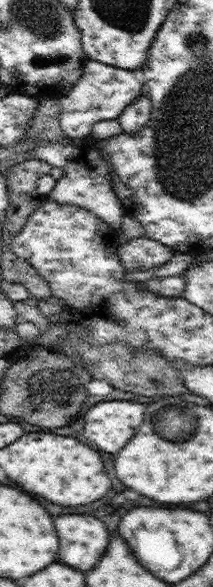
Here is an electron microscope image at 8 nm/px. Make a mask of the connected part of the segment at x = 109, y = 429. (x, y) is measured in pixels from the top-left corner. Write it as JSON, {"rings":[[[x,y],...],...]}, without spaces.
{"rings":[[[111,400],[95,404],[83,418],[83,434],[101,450],[115,454],[131,440],[131,436],[143,422],[143,410],[145,406],[139,402]]]}

